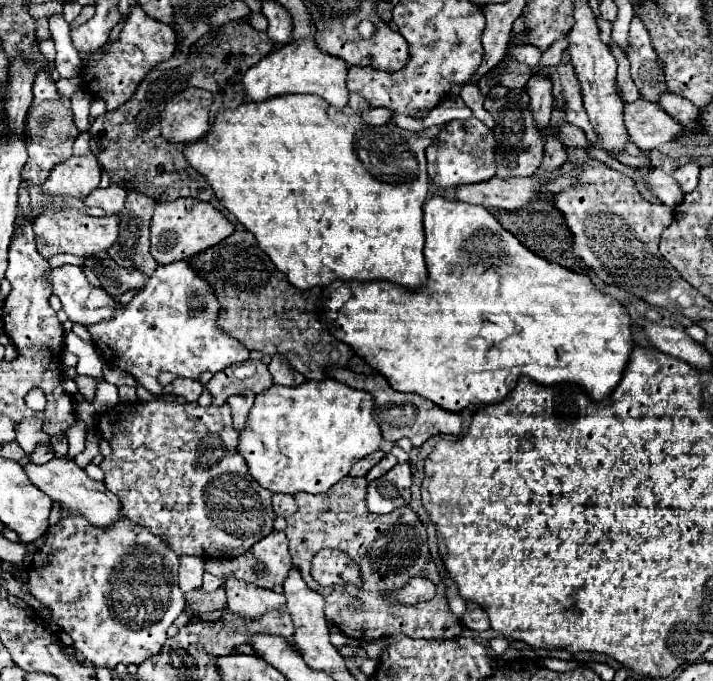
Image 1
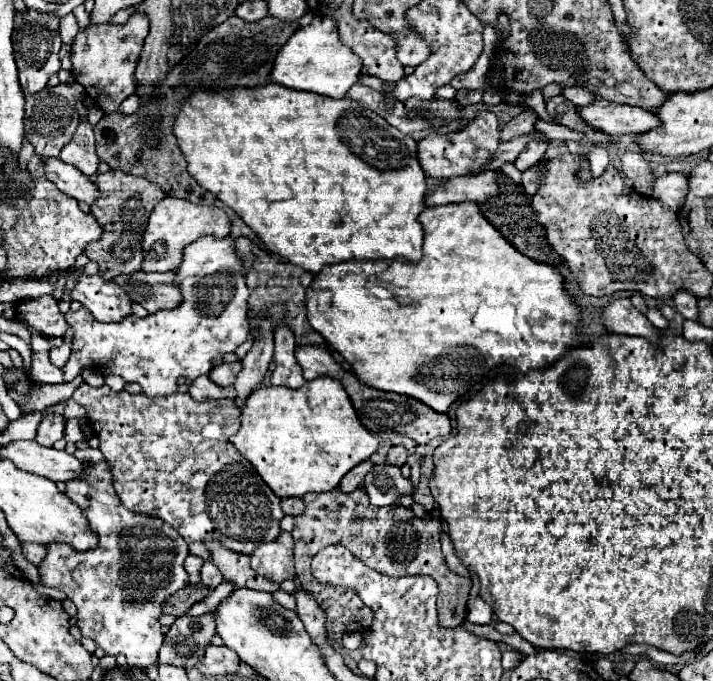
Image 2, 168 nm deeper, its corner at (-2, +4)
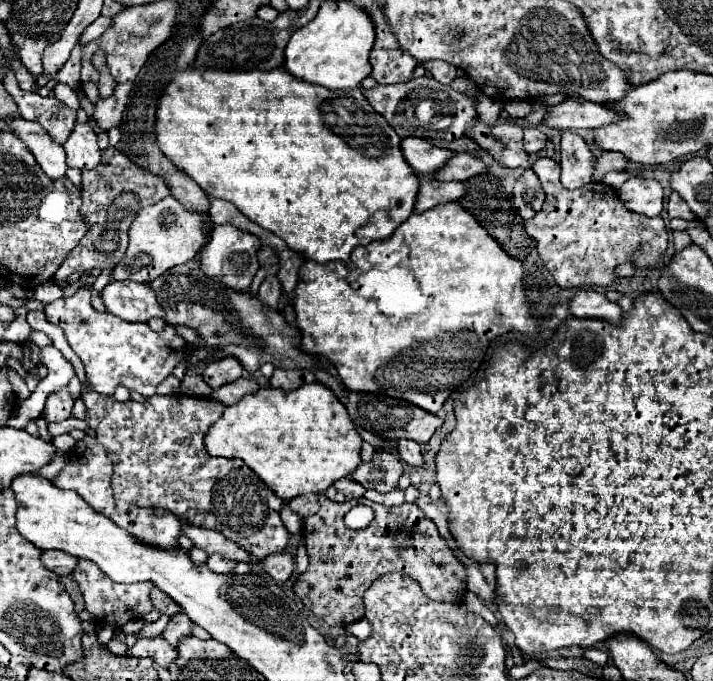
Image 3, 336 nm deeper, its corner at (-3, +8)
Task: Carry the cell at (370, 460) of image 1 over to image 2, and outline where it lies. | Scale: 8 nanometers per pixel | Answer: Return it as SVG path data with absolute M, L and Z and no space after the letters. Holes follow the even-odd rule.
M364 461L362 465L356 465L354 469L350 469L350 471L342 477L338 489L342 489L342 493L352 493L354 489L358 489L358 485L364 481L364 477L366 477L366 473L372 469L372 465L374 465L372 461Z

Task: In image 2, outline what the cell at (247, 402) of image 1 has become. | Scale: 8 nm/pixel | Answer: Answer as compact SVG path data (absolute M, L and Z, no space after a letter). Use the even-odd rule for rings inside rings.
M262 317L260 335L256 337L248 355L242 359L242 371L238 373L238 377L234 381L234 387L238 391L238 397L234 399L234 403L238 407L244 405L242 401L246 401L250 391L260 385L264 373L268 371L268 365L272 361L272 347L274 347L272 331L274 331L274 327L270 325L270 319Z

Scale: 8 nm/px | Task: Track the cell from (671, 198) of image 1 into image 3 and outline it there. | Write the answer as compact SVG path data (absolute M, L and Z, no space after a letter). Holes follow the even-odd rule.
M617 151L601 153L597 157L597 169L595 169L593 181L601 181L607 171L625 171L627 163L629 163L629 159L623 157L623 153L617 153Z

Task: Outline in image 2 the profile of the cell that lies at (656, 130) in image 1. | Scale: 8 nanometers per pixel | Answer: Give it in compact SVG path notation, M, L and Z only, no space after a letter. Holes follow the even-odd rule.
M596 99L590 105L576 107L576 111L586 125L612 137L640 135L660 125L660 119L652 111L630 105L616 105L604 99Z

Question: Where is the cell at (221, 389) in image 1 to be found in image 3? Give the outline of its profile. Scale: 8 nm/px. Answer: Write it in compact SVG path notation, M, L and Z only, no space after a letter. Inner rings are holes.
M223 357L215 363L211 363L205 371L203 371L203 379L209 387L219 387L227 381L235 381L239 379L243 373L241 363L235 357Z

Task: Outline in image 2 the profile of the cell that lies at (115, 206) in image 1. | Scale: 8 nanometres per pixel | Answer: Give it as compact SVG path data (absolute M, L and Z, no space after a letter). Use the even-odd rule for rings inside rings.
M56 157L42 159L44 163L44 177L50 179L62 193L74 197L76 201L94 203L98 197L98 189L86 175L82 175L74 165L68 165Z

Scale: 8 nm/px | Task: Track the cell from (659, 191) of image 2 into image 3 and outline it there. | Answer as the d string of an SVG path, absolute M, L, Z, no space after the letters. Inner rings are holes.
M631 177L617 189L617 195L627 201L627 209L647 217L657 217L663 209L663 187L655 179Z

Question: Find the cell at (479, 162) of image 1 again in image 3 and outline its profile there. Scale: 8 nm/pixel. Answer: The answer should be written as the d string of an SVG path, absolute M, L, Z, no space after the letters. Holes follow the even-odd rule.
M407 137L403 139L403 155L407 157L407 163L415 169L415 173L435 173L441 169L457 151L435 147L427 139L421 137Z

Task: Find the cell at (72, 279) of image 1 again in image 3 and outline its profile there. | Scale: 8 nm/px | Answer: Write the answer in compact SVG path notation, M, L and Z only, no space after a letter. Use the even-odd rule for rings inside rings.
M111 281L99 293L109 313L127 321L149 321L151 317L163 317L155 293L145 283L135 281Z

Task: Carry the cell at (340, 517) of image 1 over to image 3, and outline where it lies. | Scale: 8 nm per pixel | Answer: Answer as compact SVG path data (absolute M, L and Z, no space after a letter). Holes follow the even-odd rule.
M319 493L319 513L305 517L303 539L309 555L309 567L299 575L293 585L295 595L309 607L317 617L329 625L349 625L361 621L363 591L371 585L373 577L381 577L391 571L417 577L421 589L433 601L463 603L467 593L467 567L447 547L447 541L439 535L435 523L419 511L413 503L403 503L393 509L385 509L365 497L357 497L345 503L335 503ZM353 505L369 505L375 511L375 519L369 527L351 531L343 523L343 515Z

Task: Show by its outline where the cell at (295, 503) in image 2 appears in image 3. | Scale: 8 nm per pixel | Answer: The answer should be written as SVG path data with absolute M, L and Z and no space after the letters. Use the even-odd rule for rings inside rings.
M307 493L307 495L293 497L291 501L287 501L287 505L289 505L295 513L299 513L301 517L307 517L307 515L319 511L319 501L317 501L317 495L315 495L315 493Z

